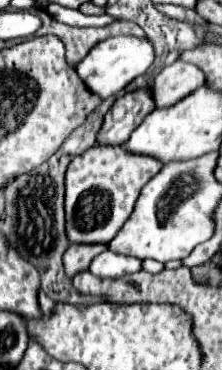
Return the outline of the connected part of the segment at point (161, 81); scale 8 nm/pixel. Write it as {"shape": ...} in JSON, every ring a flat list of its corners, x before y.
{"shape":[[176,61,154,79,152,91,156,107,168,107,206,83,206,75,190,63]]}

